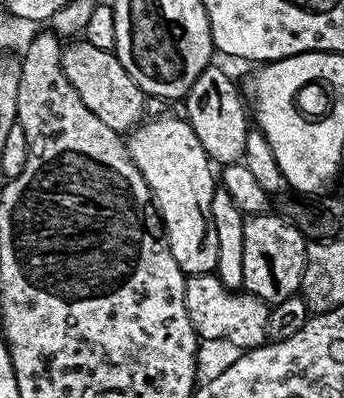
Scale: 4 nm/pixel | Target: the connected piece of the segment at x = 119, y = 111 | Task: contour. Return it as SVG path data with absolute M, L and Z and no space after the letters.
M86 41L67 43L63 48L61 65L65 77L69 77L69 85L77 89L77 97L85 101L87 108L92 111L109 129L120 133L130 132L139 126L143 115L145 96L137 81L129 77L125 65L115 56L114 51L97 49L97 45L89 45Z

